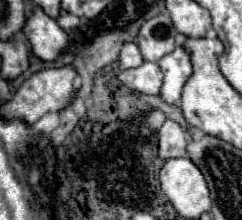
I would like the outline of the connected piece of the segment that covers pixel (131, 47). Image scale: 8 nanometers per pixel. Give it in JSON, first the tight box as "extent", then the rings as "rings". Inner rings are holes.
{"extent":[119,42,143,70],"rings":[[[129,42],[129,44],[125,44],[121,48],[119,64],[121,64],[121,70],[125,70],[125,68],[137,68],[137,66],[143,64],[143,56],[141,56],[139,48],[133,42]]]}

